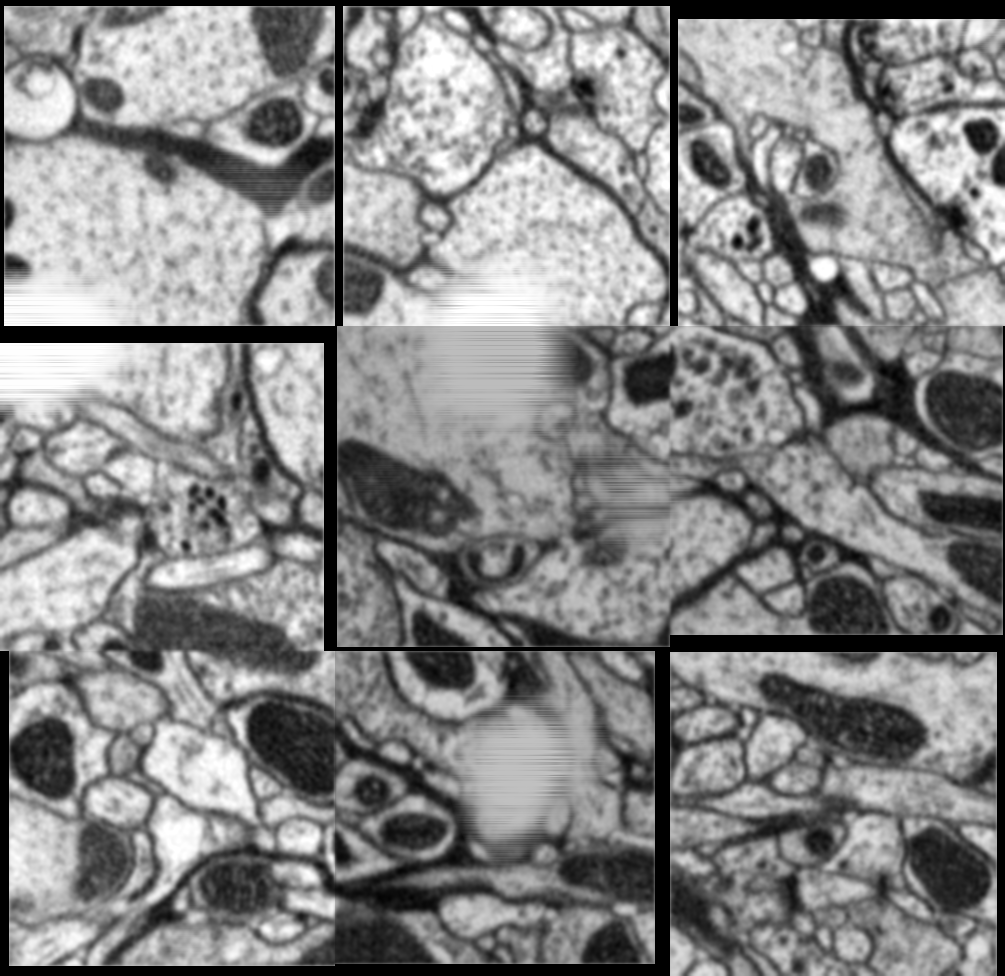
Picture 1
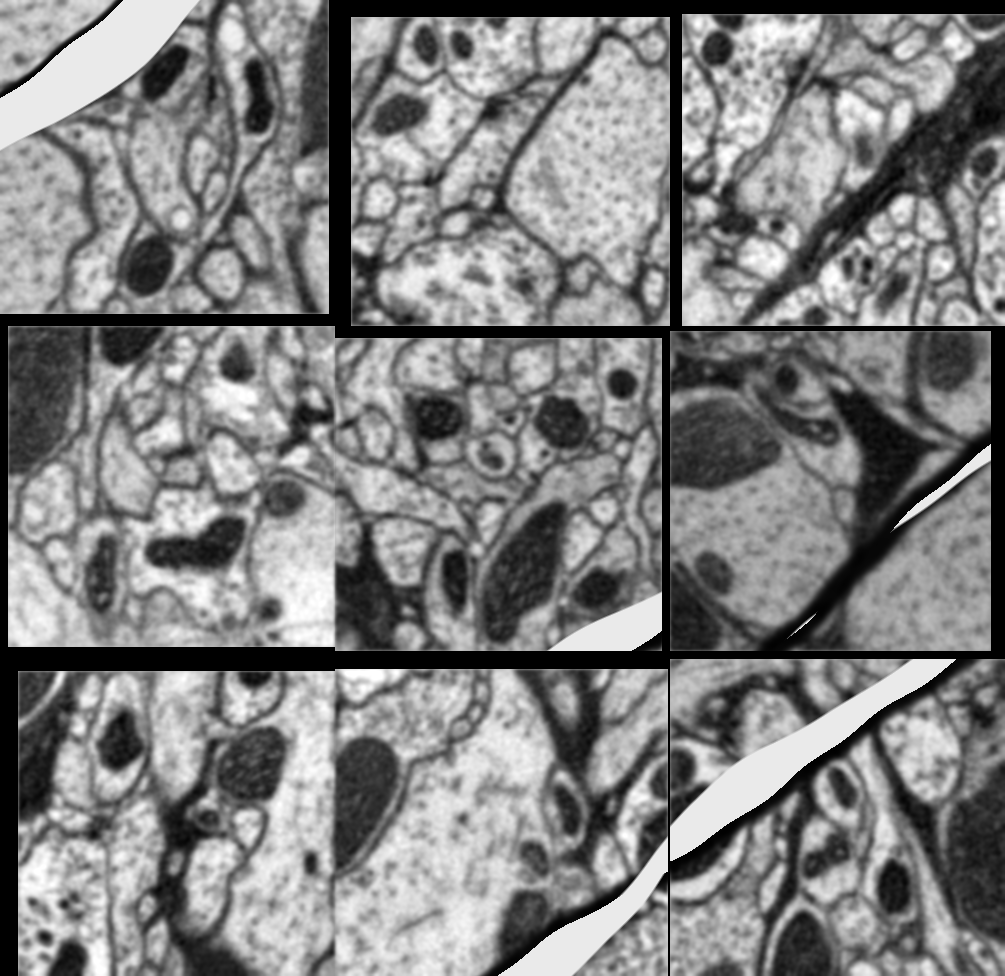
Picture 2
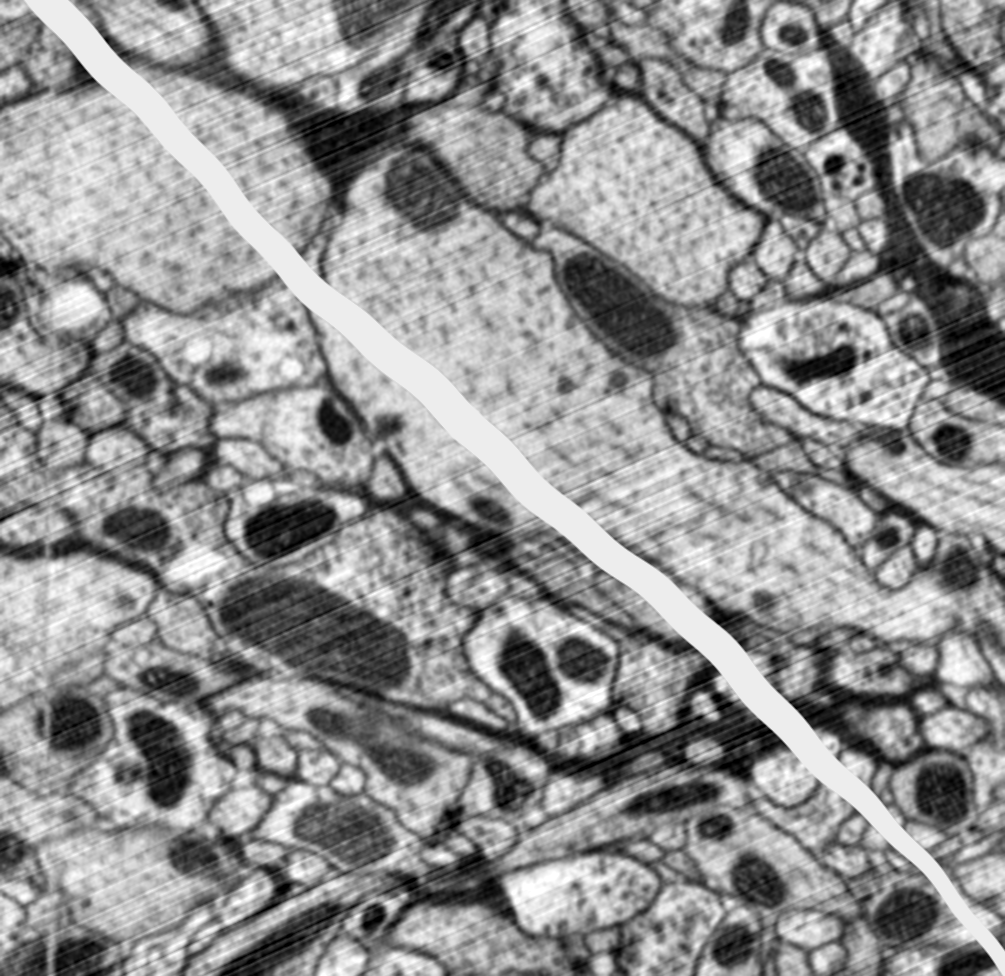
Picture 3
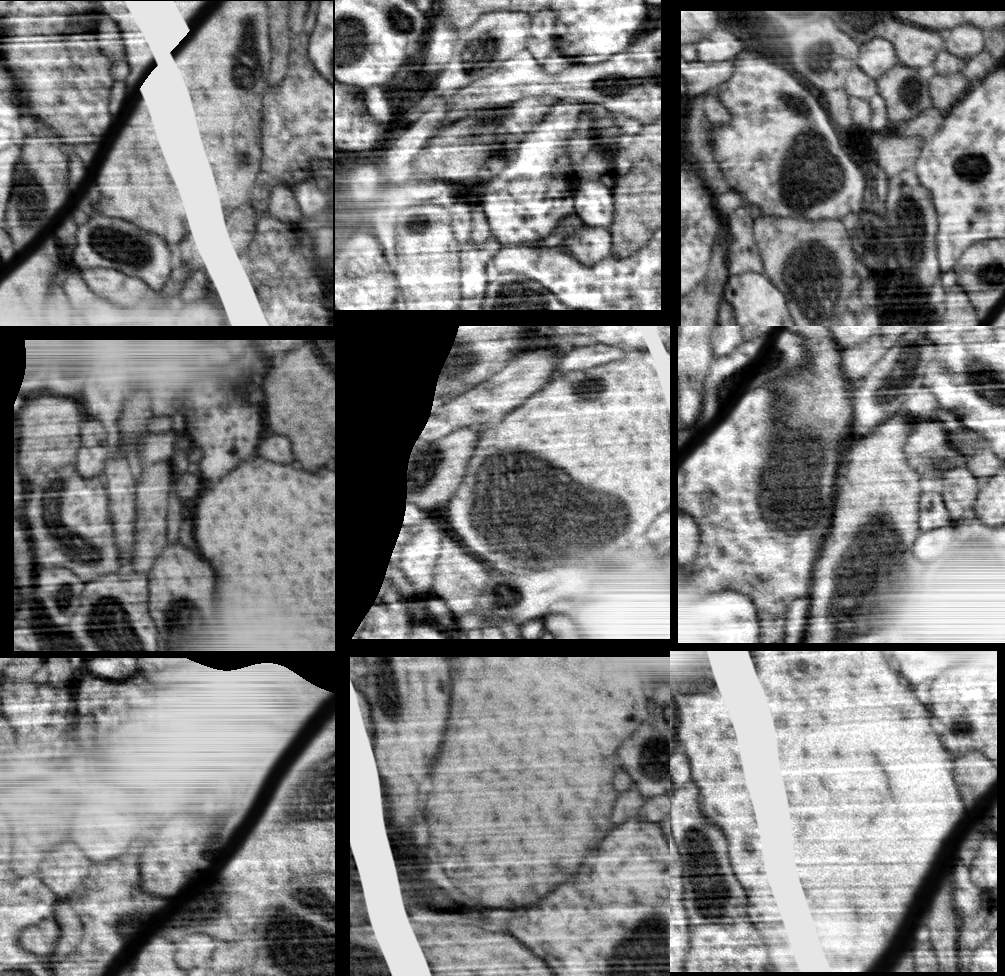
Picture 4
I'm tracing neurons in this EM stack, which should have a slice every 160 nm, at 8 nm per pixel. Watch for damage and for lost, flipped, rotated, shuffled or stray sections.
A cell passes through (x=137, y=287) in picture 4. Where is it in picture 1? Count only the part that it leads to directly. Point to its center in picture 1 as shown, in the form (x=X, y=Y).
(x=790, y=600)

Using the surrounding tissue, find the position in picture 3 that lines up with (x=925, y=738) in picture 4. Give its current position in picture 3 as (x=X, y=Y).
(x=378, y=411)

